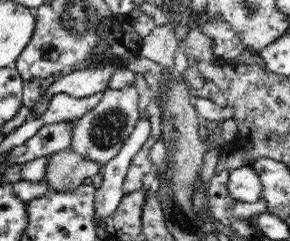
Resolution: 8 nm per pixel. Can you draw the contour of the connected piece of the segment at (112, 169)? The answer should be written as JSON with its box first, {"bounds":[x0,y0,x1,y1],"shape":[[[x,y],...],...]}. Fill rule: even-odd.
{"bounds":[93,110,151,225],"shape":[[[146,110],[146,119],[138,122],[135,130],[123,143],[117,156],[103,166],[104,177],[100,187],[96,189],[94,194],[93,218],[95,225],[103,224],[103,220],[105,221],[108,216],[115,212],[124,196],[122,188],[131,160],[146,143],[150,135],[151,127],[148,121],[150,113],[150,110]]]}

